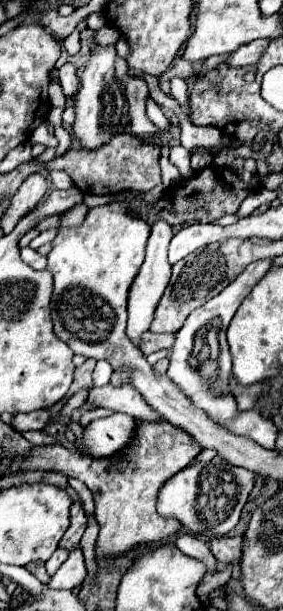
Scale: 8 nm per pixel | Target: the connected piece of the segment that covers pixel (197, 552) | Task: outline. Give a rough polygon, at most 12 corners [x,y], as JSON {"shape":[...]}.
{"shape":[[179,533],[175,545],[215,573],[215,557],[201,539]]}

